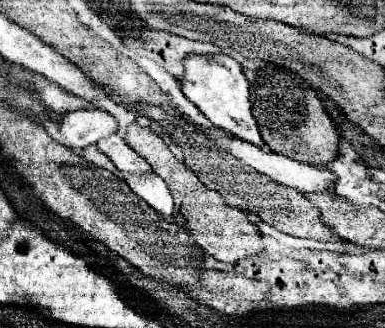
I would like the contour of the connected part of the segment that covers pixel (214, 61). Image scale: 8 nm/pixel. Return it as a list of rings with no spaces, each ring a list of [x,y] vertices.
[[[189,54],[183,58],[185,76],[181,78],[183,94],[219,128],[231,132],[233,136],[261,146],[261,134],[257,122],[251,114],[249,104],[249,82],[241,70],[241,64],[231,56],[205,56],[205,54]]]

